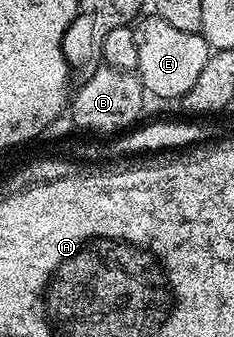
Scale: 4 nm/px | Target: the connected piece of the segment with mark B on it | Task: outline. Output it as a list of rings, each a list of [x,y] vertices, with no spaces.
[[[99,66],[94,76],[73,92],[68,103],[68,116],[82,133],[95,131],[98,137],[110,137],[125,132],[139,122],[142,115],[142,102],[148,99],[148,92],[142,80],[133,71],[117,71],[115,67]]]

